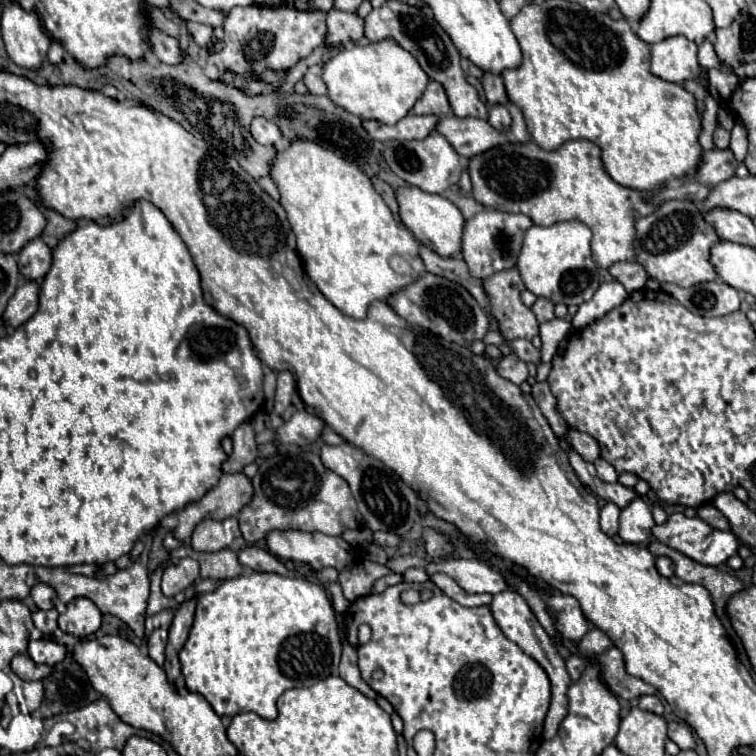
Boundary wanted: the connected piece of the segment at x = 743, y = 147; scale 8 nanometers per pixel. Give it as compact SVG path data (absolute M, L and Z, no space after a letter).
M736 121L734 129L732 129L732 141L730 141L730 151L734 153L736 161L742 163L744 157L746 157L746 151L748 151L748 139L746 139L746 131L744 127Z

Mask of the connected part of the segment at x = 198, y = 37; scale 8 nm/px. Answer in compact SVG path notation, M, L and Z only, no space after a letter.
M186 21L186 27L190 31L190 35L194 37L194 41L202 48L206 48L210 37L213 35L213 27L206 24L194 23L194 21Z

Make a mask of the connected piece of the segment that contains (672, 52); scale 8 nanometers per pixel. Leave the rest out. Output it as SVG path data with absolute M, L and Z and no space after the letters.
M668 37L652 45L652 73L664 81L680 83L702 79L702 67L696 59L696 43L678 37Z

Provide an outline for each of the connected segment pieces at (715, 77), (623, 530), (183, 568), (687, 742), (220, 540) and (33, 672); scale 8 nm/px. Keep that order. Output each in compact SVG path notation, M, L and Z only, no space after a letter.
M708 69L708 81L710 81L710 93L714 99L728 99L740 83L736 75L722 73L720 69Z
M634 499L626 509L620 511L620 531L624 543L628 545L646 545L652 539L652 511L644 499Z
M184 557L178 565L166 565L162 575L162 593L166 597L174 597L176 593L182 593L186 587L194 583L198 573L200 573L200 567L190 557Z
M670 721L668 723L668 737L680 747L680 749L694 749L694 737L692 737L692 731L682 725L682 723L676 723L676 721Z
M206 517L196 525L192 533L192 547L196 551L220 551L224 547L230 547L240 535L242 533L236 517L228 517L224 521Z
M16 655L10 663L12 671L20 677L20 679L26 679L26 681L36 681L36 679L44 679L46 675L50 675L52 667L44 667L44 665L38 665L38 663L32 663L32 659L28 659L28 655Z

